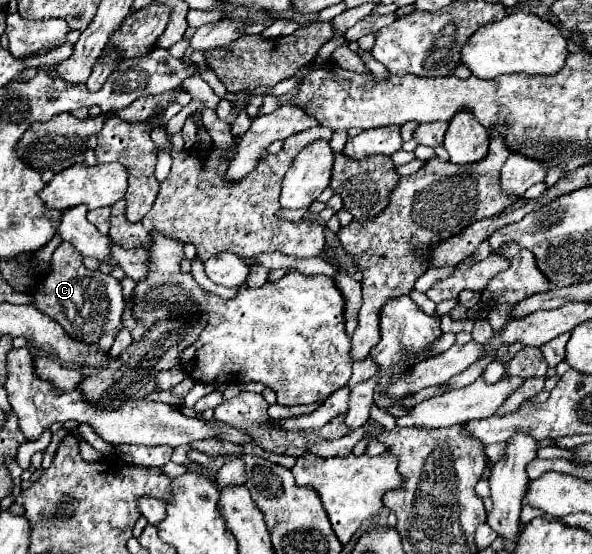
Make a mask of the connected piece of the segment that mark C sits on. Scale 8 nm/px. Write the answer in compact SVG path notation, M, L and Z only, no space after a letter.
M63 241L51 259L51 271L43 275L35 287L31 289L33 305L57 321L67 335L75 341L83 341L87 345L97 343L107 331L121 329L121 315L125 309L125 299L121 293L121 283L111 275L101 271L91 271L83 265L83 255L75 251L75 247Z

